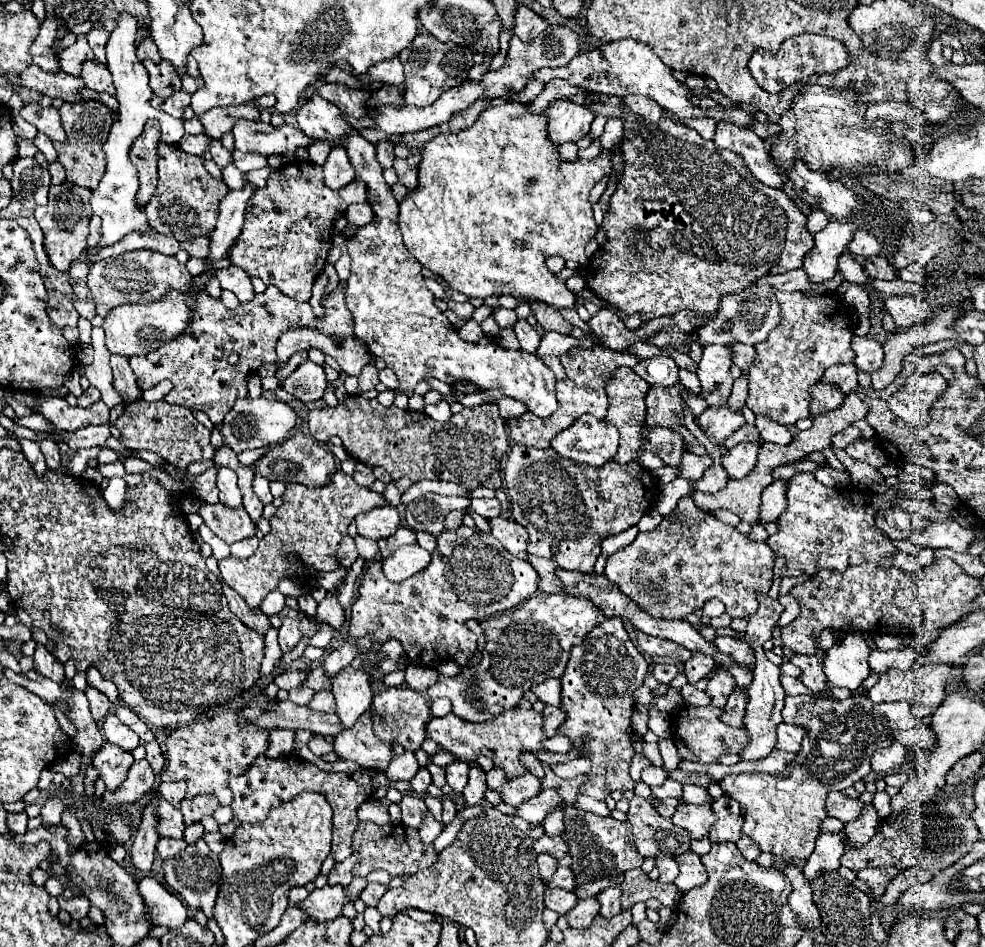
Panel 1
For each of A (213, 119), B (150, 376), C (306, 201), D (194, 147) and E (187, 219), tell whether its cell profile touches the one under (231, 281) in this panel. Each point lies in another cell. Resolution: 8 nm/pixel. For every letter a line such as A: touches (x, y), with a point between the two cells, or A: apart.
A: apart
B: touches (249, 300)
C: touches (241, 269)
D: apart
E: apart

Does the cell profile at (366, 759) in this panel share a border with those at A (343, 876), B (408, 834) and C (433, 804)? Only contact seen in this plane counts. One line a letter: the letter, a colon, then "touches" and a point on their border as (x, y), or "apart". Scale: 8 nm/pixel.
A: apart
B: apart
C: apart

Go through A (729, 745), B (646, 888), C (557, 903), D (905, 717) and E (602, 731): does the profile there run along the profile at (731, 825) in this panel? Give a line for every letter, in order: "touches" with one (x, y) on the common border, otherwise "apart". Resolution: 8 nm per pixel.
A: apart
B: apart
C: apart
D: touches (739, 809)
E: apart

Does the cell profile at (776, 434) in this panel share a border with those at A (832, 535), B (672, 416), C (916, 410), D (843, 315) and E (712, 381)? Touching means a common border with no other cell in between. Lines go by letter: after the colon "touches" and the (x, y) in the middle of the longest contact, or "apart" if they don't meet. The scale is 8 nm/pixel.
A: apart
B: apart
C: apart
D: touches (772, 419)
E: apart

